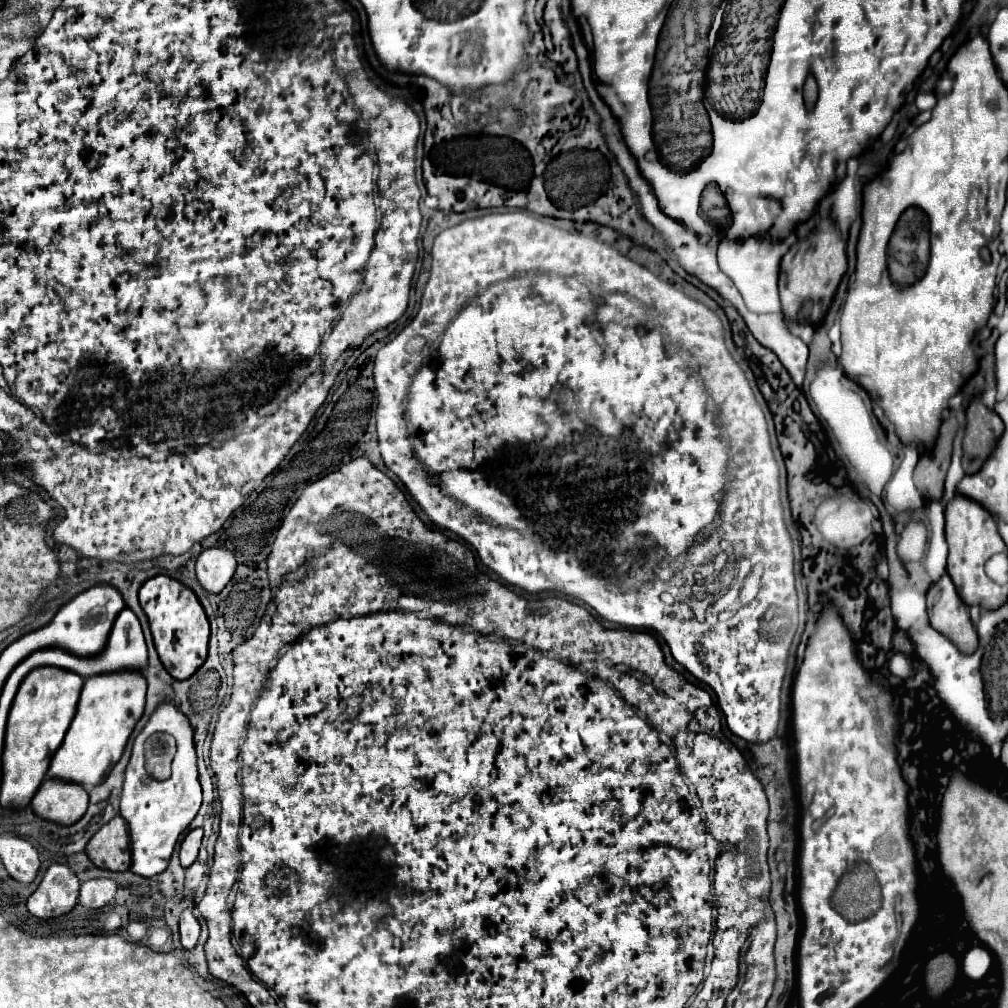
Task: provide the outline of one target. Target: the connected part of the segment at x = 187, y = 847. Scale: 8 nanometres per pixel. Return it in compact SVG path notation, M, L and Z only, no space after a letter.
M194 828L186 834L186 838L180 844L180 864L182 864L182 868L188 868L196 860L200 842L202 842L202 828Z

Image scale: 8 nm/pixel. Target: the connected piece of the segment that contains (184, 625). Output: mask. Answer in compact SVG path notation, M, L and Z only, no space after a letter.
M154 576L140 588L140 606L148 616L158 656L168 668L170 676L178 680L190 678L206 660L210 636L210 624L196 594L174 578Z

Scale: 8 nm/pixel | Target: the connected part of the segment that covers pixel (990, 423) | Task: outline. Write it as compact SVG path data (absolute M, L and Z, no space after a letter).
M974 400L966 412L966 432L964 432L964 458L962 466L966 474L980 472L982 464L994 452L996 442L1004 432L1004 424L996 412L990 412L980 400Z

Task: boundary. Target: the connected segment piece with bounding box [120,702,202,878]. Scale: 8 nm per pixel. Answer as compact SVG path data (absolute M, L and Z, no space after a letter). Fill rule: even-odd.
M166 702L158 706L158 710L148 720L146 728L136 736L132 758L126 768L122 800L120 800L120 816L128 824L130 832L130 850L132 850L132 866L130 870L138 876L152 878L166 870L172 850L180 838L180 834L188 828L202 804L202 788L198 782L198 768L196 768L196 750L194 750L194 736L188 718L172 704ZM164 732L174 736L178 752L172 762L172 776L168 780L154 780L146 772L146 758L144 758L144 742L148 736Z

